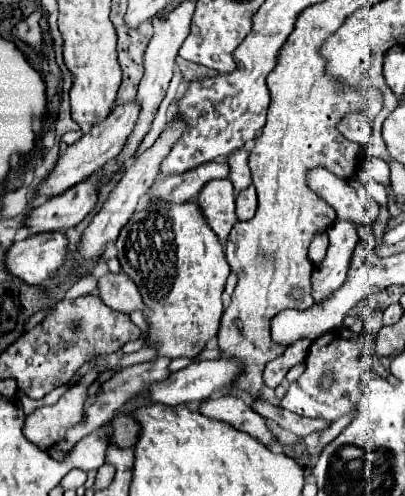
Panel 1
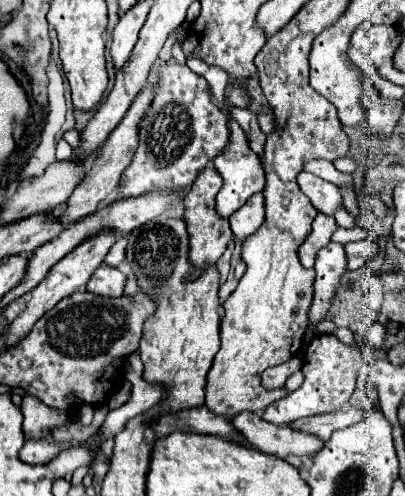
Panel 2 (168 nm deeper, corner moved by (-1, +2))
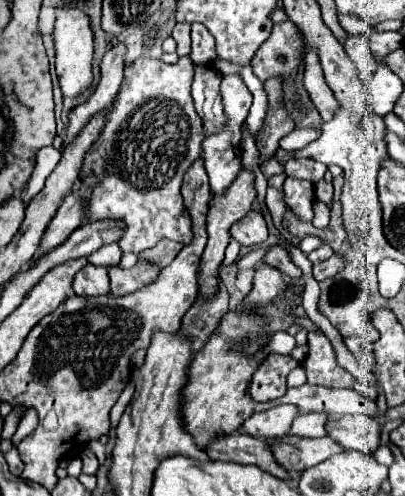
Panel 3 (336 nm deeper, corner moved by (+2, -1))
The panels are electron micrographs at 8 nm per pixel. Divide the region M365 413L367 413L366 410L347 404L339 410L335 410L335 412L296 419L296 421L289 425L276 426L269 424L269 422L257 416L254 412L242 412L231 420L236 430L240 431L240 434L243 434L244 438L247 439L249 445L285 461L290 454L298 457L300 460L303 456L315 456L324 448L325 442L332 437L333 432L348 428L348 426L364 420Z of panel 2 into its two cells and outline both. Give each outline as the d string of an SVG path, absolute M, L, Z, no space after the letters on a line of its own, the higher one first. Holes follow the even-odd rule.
M347 404L339 410L335 410L335 412L296 419L296 421L289 425L294 430L313 434L318 436L319 440L327 442L332 437L333 432L348 428L348 426L364 420L365 413L367 413L366 410Z
M242 412L240 415L234 416L231 420L236 430L240 431L240 434L243 434L244 438L247 439L249 445L258 448L258 450L266 454L276 456L280 460L285 461L290 454L298 457L300 460L303 456L315 456L325 446L325 442L319 440L318 436L294 430L290 425L276 426L269 424L269 422L257 416L254 412Z

